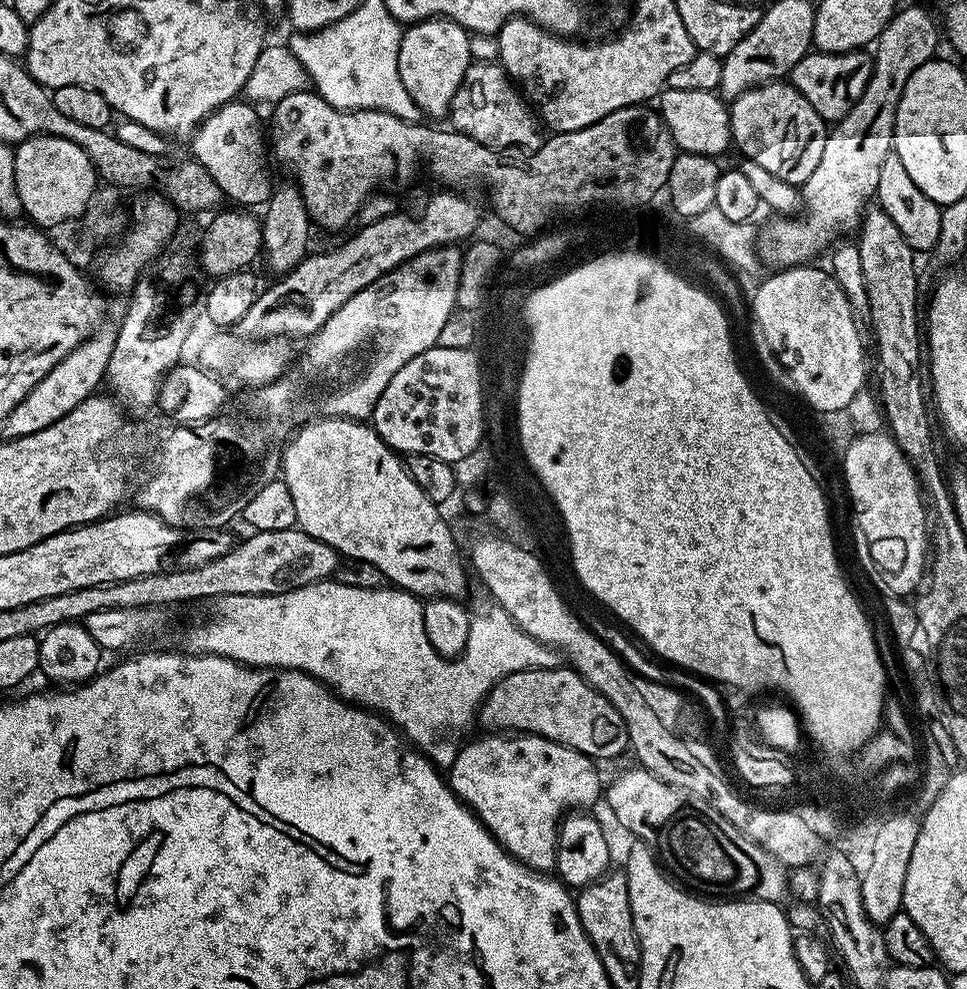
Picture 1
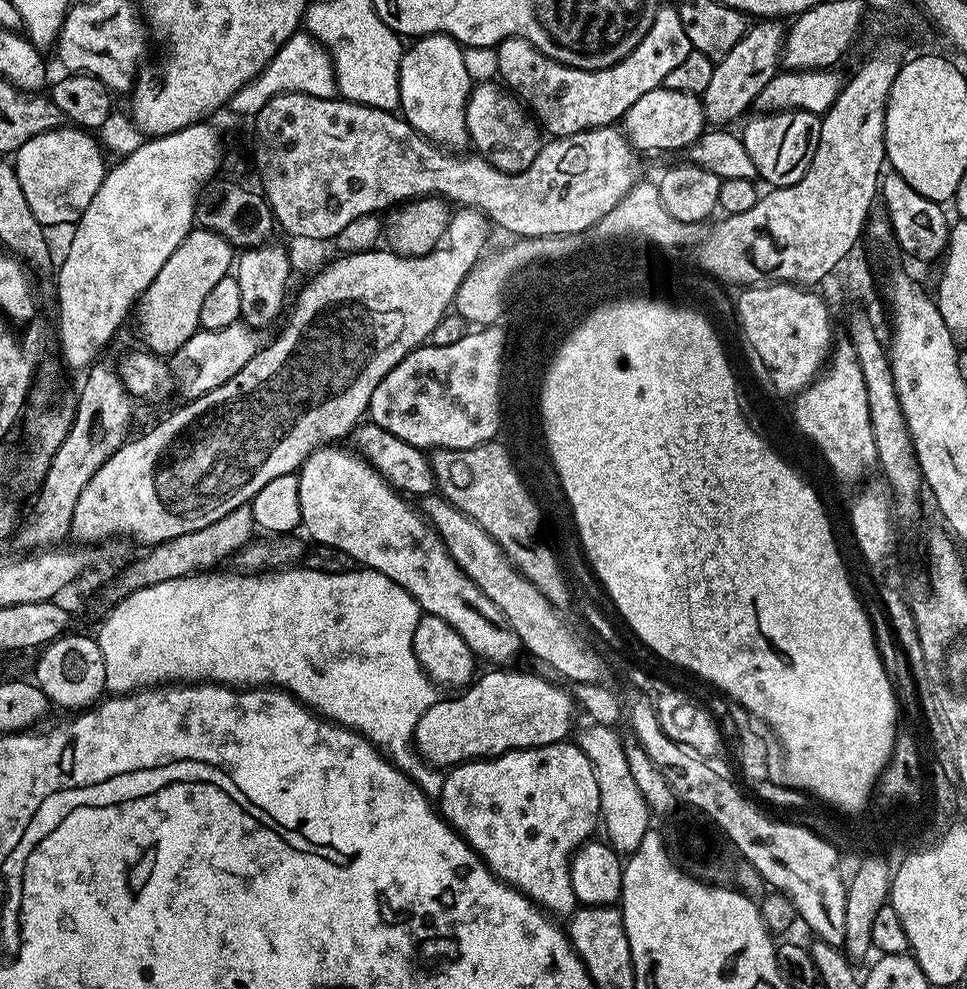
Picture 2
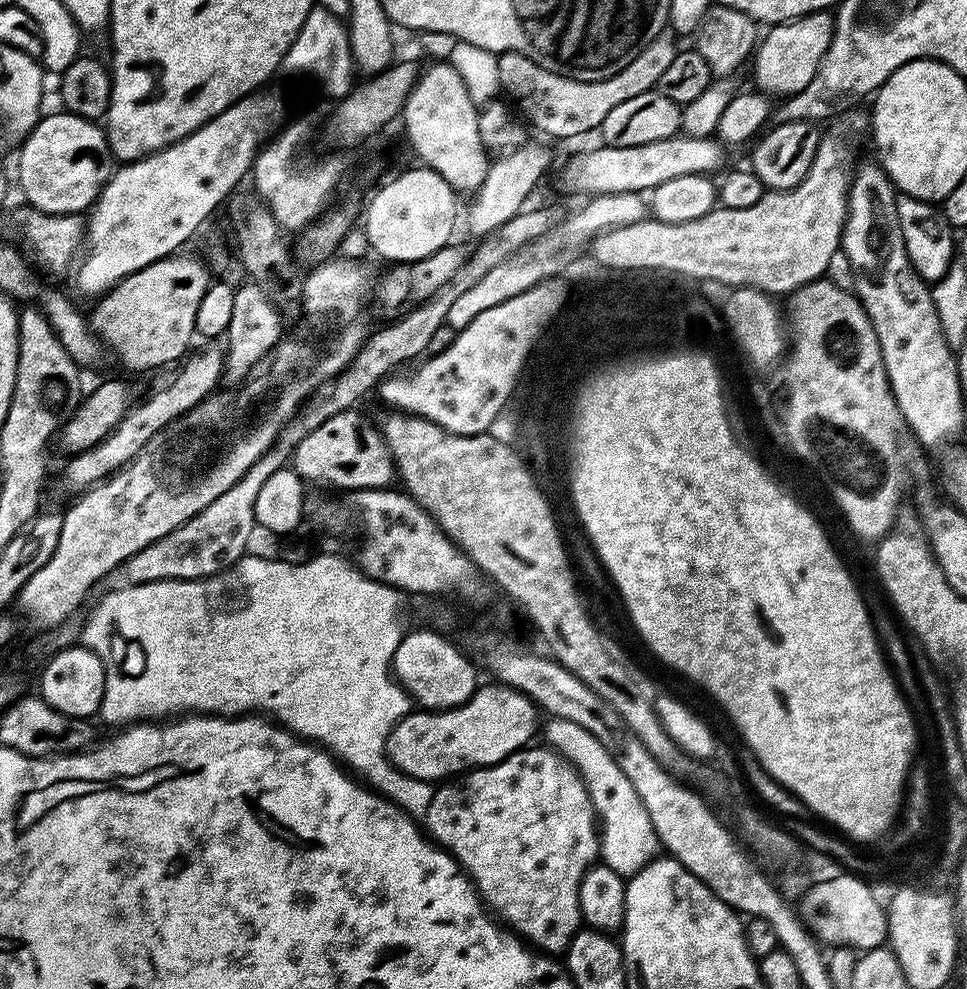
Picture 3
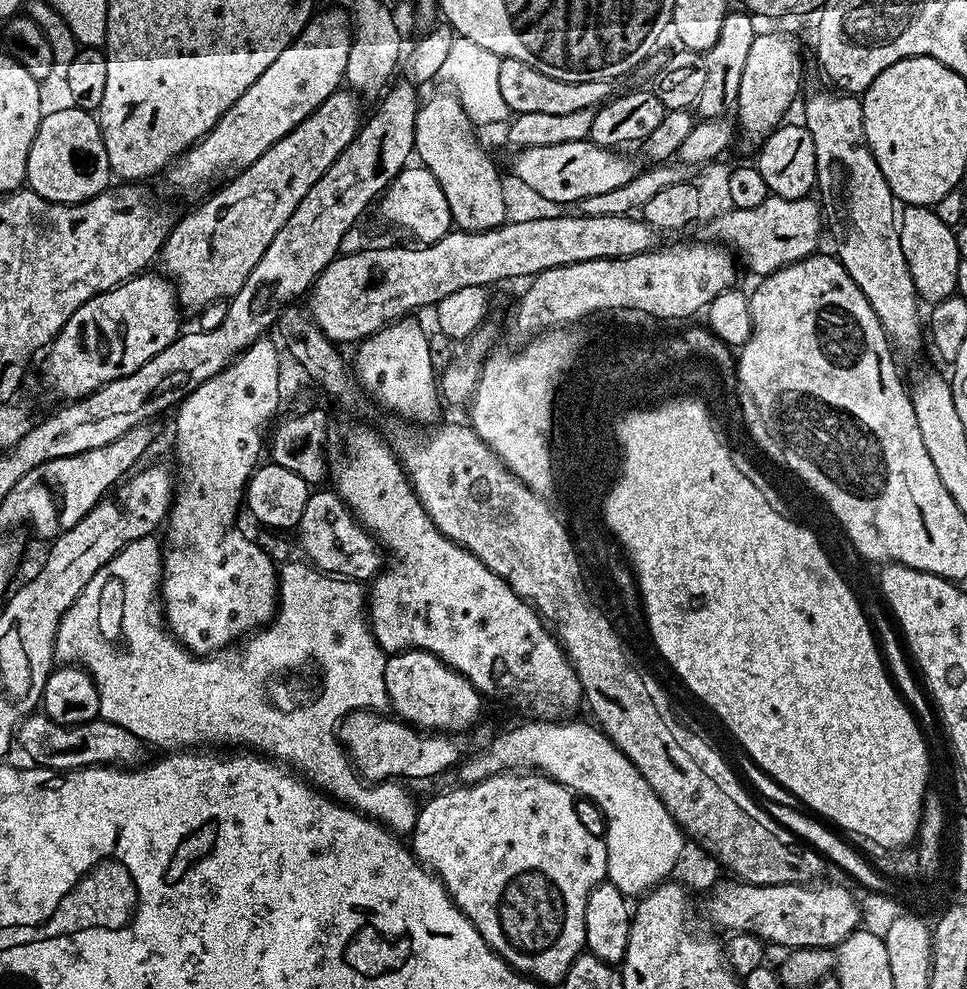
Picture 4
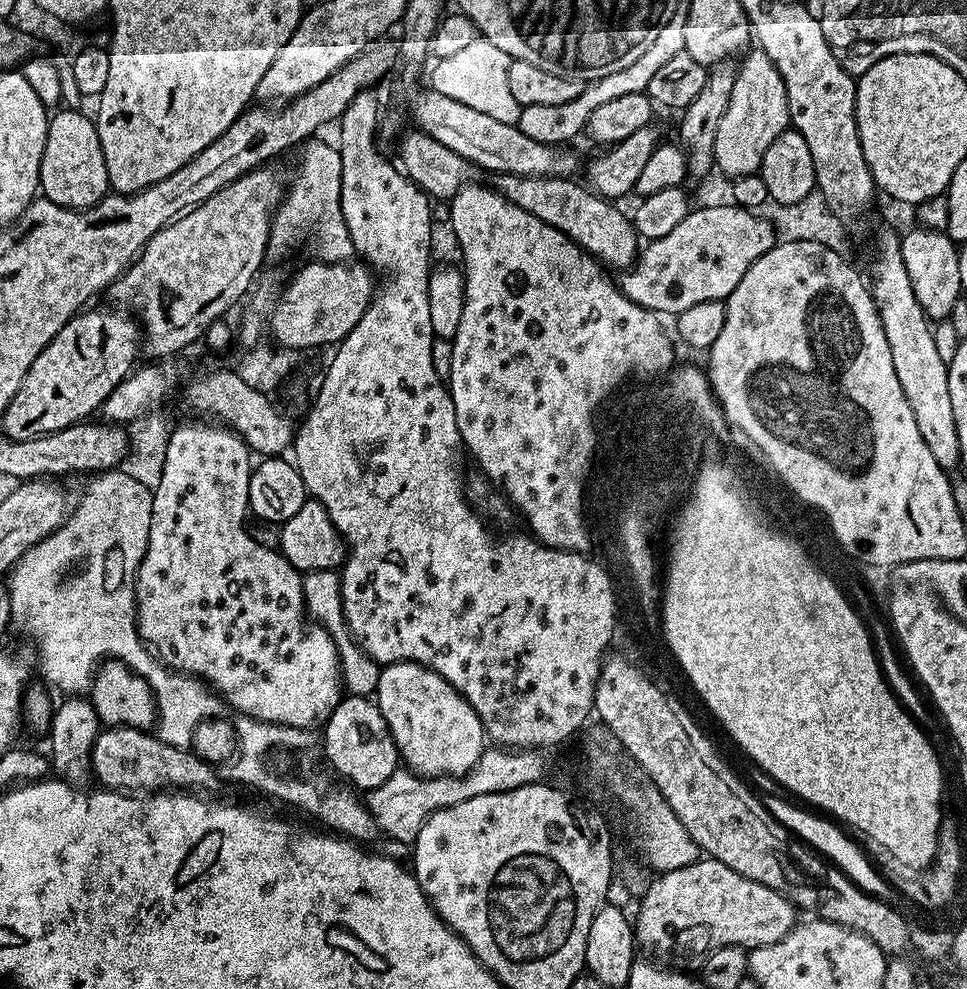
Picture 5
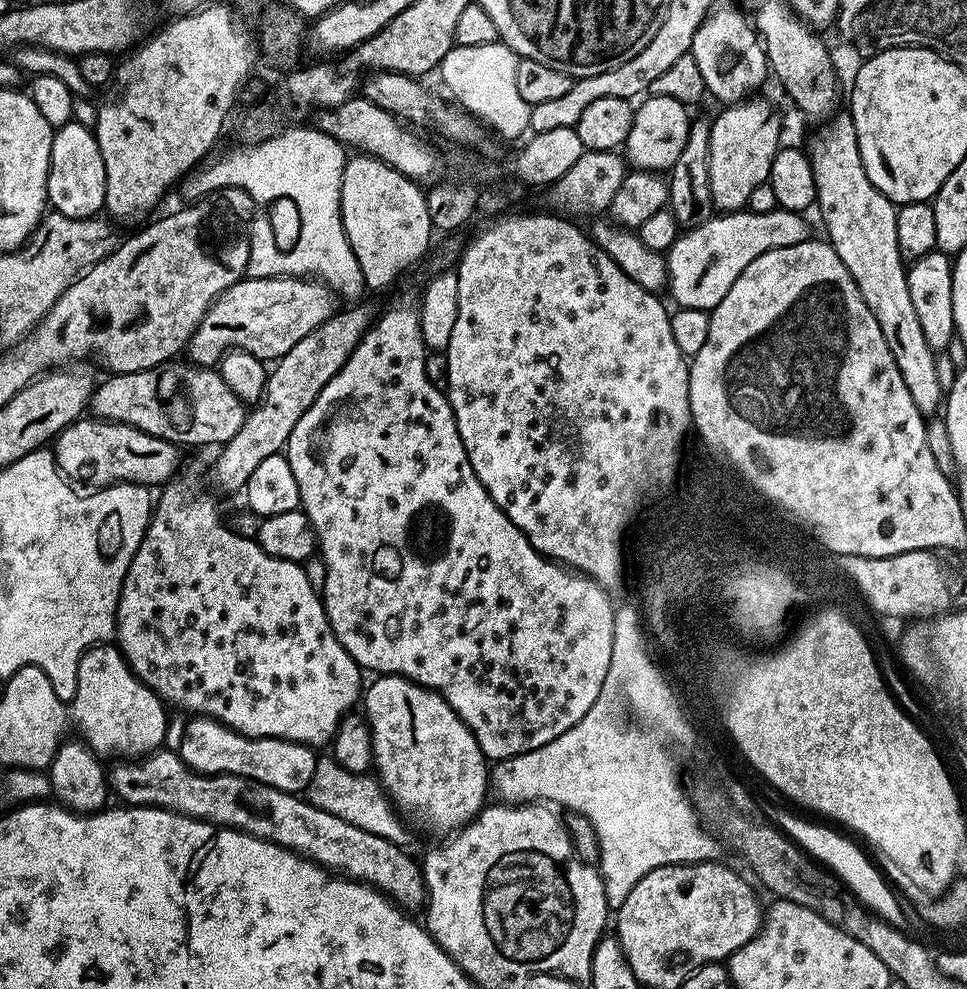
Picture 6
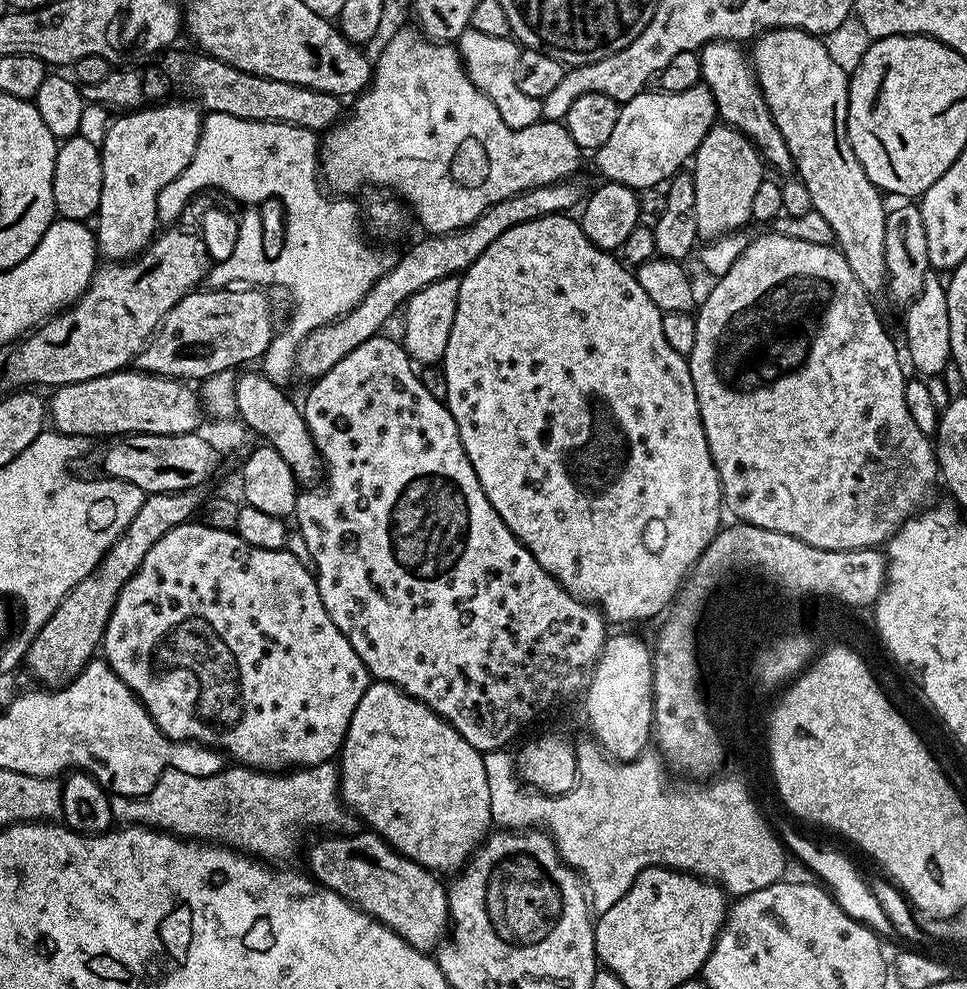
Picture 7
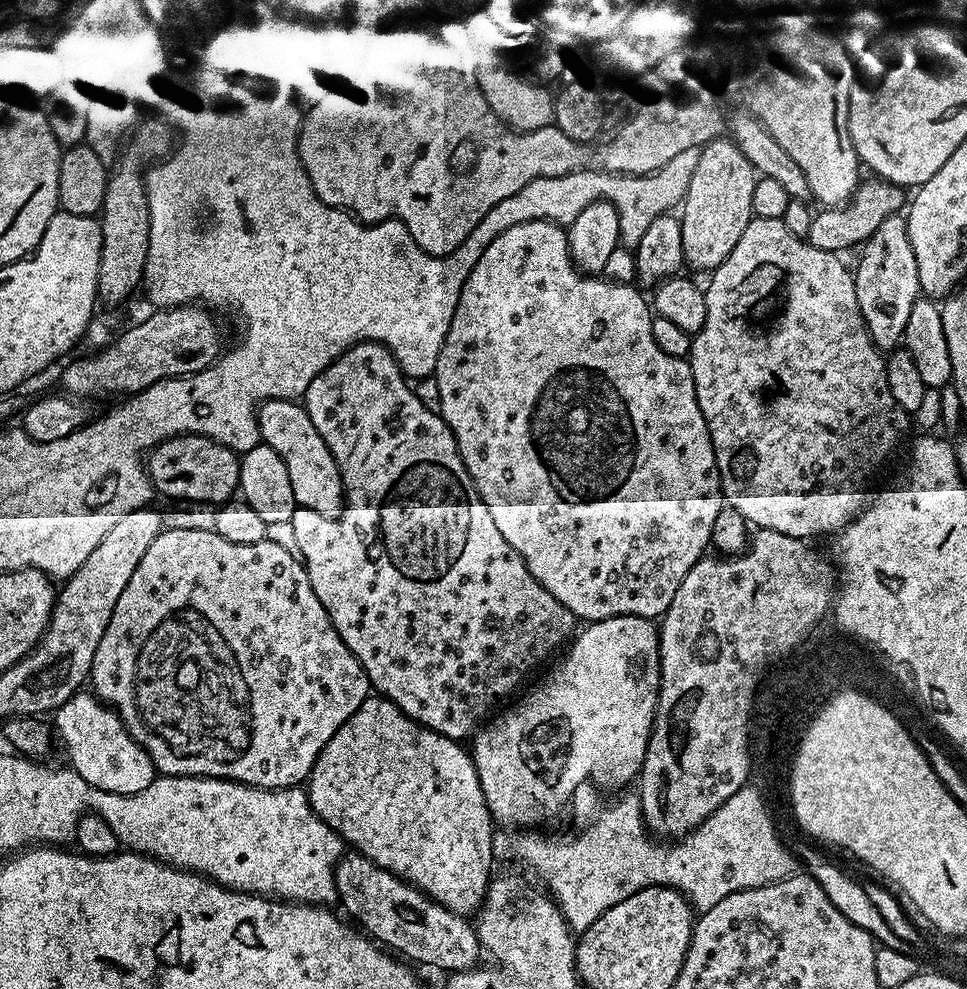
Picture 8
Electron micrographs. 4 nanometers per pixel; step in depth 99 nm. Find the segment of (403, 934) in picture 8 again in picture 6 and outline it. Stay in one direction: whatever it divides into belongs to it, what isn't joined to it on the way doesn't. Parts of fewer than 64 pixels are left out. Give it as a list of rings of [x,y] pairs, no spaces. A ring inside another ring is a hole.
[[[157,750],[139,758],[124,758],[110,768],[110,788],[121,796],[128,806],[147,806],[149,808],[165,808],[167,812],[181,812],[183,816],[192,816],[196,820],[206,820],[210,824],[218,824],[225,828],[236,828],[240,832],[248,832],[263,840],[269,840],[288,848],[333,874],[339,874],[350,880],[359,880],[384,893],[389,900],[405,910],[423,909],[426,904],[424,891],[424,869],[408,852],[403,852],[395,840],[387,840],[378,834],[370,834],[370,830],[362,830],[342,818],[338,814],[330,814],[318,806],[314,806],[303,795],[274,790],[274,786],[266,786],[266,782],[258,782],[254,778],[246,778],[238,774],[214,774],[207,776],[196,772],[186,762],[182,762],[179,751]]]

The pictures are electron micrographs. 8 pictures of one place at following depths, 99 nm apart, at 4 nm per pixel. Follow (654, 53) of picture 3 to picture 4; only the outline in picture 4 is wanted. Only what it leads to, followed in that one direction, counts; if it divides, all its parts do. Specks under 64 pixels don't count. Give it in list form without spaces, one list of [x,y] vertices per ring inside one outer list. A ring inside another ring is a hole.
[[[509,56],[503,57],[498,66],[498,87],[501,88],[502,98],[512,114],[570,114],[574,110],[599,105],[607,101],[614,92],[609,81],[562,82],[558,78],[550,78],[550,74],[542,74],[542,70],[534,66],[526,66],[526,62],[518,62],[518,58]]]

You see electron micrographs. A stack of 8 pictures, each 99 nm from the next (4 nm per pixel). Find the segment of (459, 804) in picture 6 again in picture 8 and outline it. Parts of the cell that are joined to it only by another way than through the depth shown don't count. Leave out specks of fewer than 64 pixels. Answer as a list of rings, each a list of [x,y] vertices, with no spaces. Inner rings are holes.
[[[379,694],[369,695],[368,699],[362,702],[362,706],[340,728],[340,736],[344,738],[348,736],[348,744],[344,738],[326,742],[322,754],[316,759],[316,765],[312,767],[311,776],[306,781],[308,801],[312,803],[312,809],[322,818],[322,822],[326,822],[335,830],[349,849],[370,858],[370,862],[374,862],[382,870],[393,872],[395,876],[407,880],[409,884],[415,884],[424,895],[429,896],[431,900],[435,900],[444,908],[448,908],[454,914],[468,918],[471,917],[471,912],[472,915],[479,913],[480,909],[484,907],[484,897],[488,895],[490,881],[488,867],[493,867],[494,864],[491,854],[494,821],[488,812],[488,803],[482,794],[480,779],[469,749],[463,743],[422,727],[417,720],[410,719],[394,702],[385,700]]]

